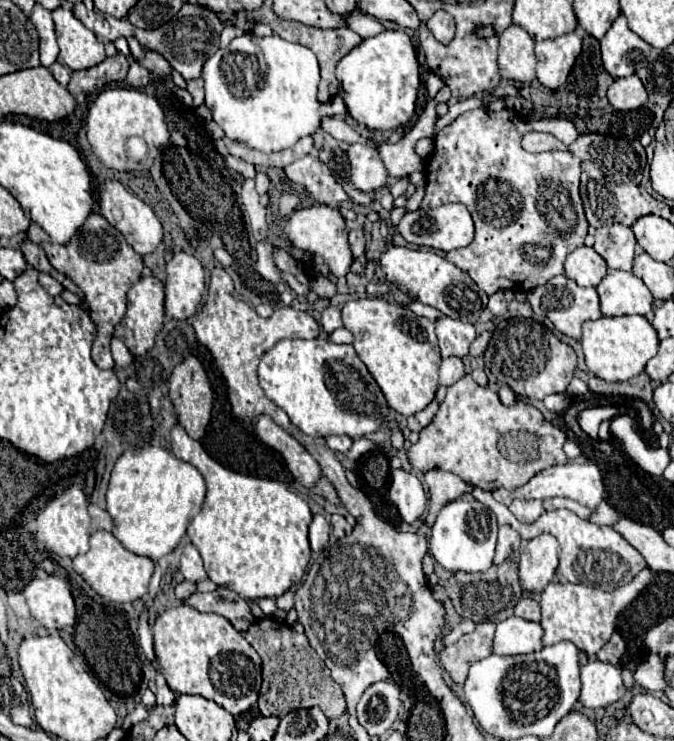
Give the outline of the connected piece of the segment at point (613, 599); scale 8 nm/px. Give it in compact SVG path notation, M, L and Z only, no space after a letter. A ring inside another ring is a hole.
M644 568L634 576L630 584L616 588L614 592L604 592L598 588L590 588L584 584L570 584L570 582L550 582L542 594L540 608L542 608L542 644L552 646L554 642L568 640L586 656L594 656L614 634L616 616L650 584L652 572Z

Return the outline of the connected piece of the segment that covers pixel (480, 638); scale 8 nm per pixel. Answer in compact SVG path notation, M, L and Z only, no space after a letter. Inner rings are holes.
M494 622L476 624L476 630L472 634L464 634L456 644L446 646L440 652L440 664L448 670L454 682L464 684L470 660L480 660L482 656L490 654L494 628Z

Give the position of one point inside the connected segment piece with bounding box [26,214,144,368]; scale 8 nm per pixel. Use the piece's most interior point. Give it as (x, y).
(98, 259)

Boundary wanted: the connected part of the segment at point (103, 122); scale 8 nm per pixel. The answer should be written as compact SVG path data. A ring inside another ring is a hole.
M106 88L98 94L98 98L92 102L88 118L86 118L86 128L88 128L88 142L94 150L94 154L108 166L118 172L126 170L144 170L152 164L156 154L160 152L162 146L169 144L170 133L166 121L165 113L162 112L160 104L156 98L136 90L136 88ZM130 136L140 136L146 140L150 154L146 162L130 162L126 158L126 140Z

